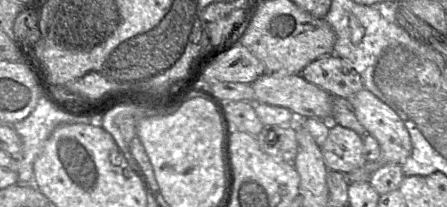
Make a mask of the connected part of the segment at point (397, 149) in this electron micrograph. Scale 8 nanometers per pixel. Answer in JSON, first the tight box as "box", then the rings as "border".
{"box":[345,88,412,184],"border":[[[363,88],[352,98],[348,99],[351,99],[350,101],[354,107],[356,117],[366,129],[367,134],[371,134],[376,138],[380,145],[380,156],[377,160],[367,162],[361,168],[345,174],[349,184],[369,182],[373,173],[387,164],[403,165],[412,152],[412,142],[410,134],[399,115],[366,88]]]}

